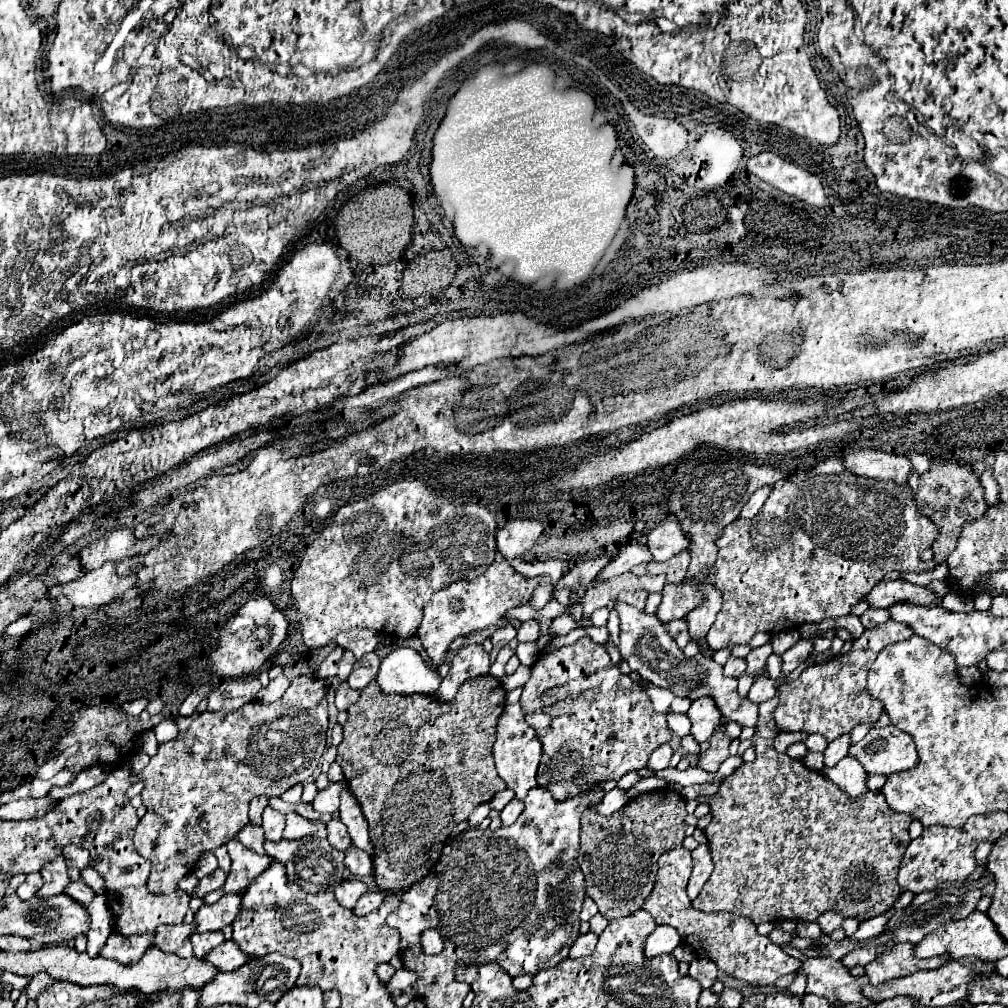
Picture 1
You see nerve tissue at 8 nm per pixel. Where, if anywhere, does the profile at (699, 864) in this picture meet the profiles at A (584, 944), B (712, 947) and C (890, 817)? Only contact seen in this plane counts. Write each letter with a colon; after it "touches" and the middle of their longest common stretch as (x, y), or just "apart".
A: apart
B: touches (689, 877)
C: touches (710, 874)

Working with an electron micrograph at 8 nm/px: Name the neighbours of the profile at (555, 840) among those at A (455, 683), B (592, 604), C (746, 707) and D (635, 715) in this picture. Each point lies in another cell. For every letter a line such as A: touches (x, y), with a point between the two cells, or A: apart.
A: apart
B: apart
C: apart
D: touches (569, 797)

